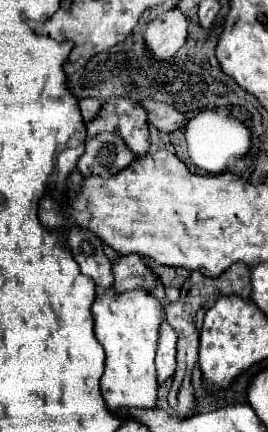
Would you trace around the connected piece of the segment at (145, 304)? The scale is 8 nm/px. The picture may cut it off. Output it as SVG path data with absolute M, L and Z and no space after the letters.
M113 288L99 294L91 306L93 320L95 320L95 338L105 350L105 372L101 376L101 392L105 396L105 402L111 410L117 410L119 406L131 408L155 408L157 404L157 376L155 376L155 352L157 352L157 340L161 324L165 322L165 308L147 290L131 290L125 294L117 294Z

